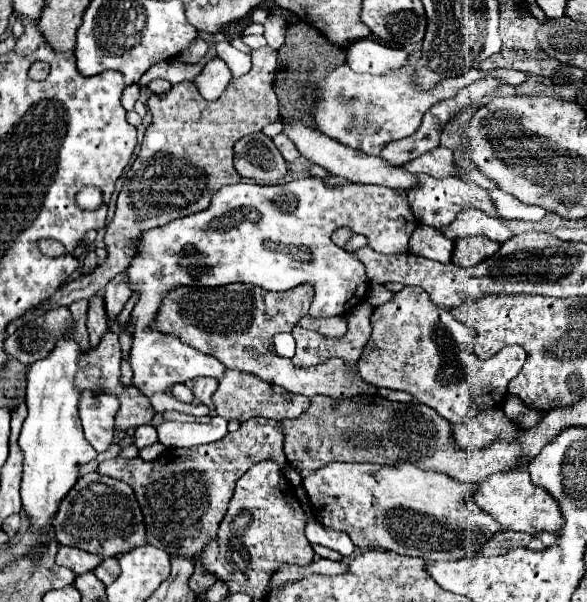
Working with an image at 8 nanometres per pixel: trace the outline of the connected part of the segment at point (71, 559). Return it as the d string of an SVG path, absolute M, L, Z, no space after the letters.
M59 547L59 553L57 553L57 565L63 565L63 567L73 569L75 575L93 571L99 563L101 563L101 557L97 557L93 553L85 553L81 549Z

